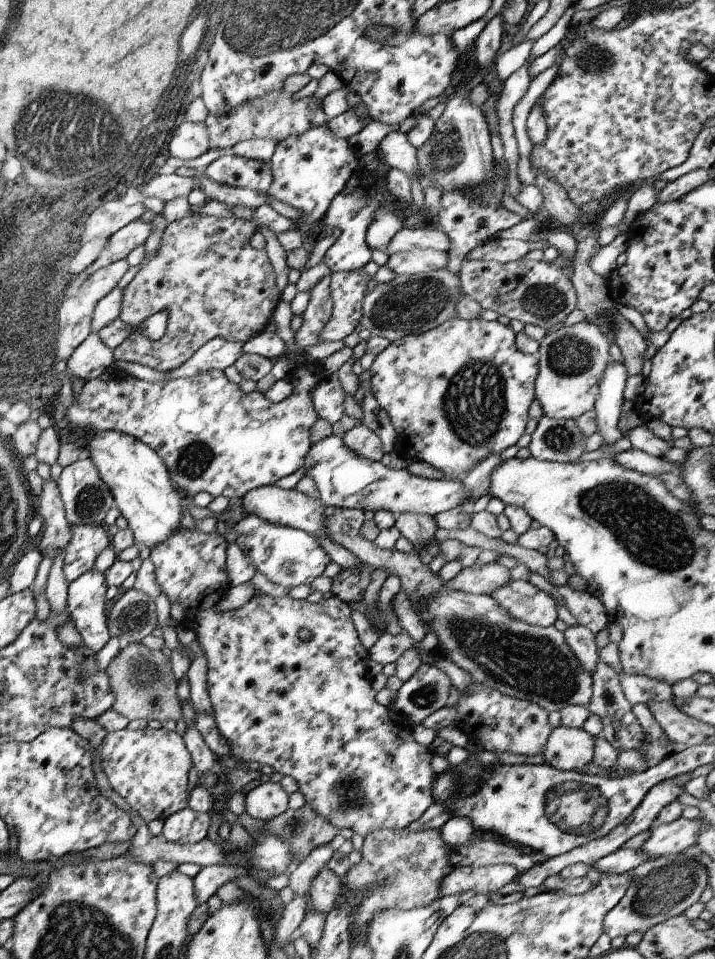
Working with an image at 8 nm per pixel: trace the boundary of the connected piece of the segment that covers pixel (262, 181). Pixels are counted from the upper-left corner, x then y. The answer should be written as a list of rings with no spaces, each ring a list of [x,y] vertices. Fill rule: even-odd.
[[[230,149],[224,150],[219,158],[202,170],[202,173],[214,182],[233,187],[248,187],[261,193],[267,192],[273,179],[270,164],[236,156]]]

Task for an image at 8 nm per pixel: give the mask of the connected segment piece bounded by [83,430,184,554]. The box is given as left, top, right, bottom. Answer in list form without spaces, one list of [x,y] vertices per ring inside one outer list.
[[[117,430],[98,431],[90,435],[93,437],[84,446],[83,456],[97,467],[102,482],[105,482],[113,493],[114,506],[127,520],[136,544],[145,554],[149,554],[152,547],[180,528],[180,502],[184,499],[178,496],[180,492],[172,490],[169,469],[151,446]]]

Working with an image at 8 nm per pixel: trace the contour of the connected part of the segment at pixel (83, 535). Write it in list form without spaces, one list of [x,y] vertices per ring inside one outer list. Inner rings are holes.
[[[72,525],[71,530],[73,538],[63,552],[62,565],[69,583],[94,569],[94,561],[110,546],[105,525]]]

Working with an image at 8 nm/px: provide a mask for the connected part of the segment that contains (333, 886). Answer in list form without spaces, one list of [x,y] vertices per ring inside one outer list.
[[[327,866],[312,879],[309,894],[316,910],[327,915],[334,908],[340,894],[343,878],[332,872]]]

